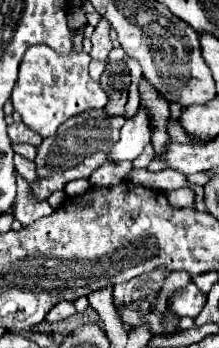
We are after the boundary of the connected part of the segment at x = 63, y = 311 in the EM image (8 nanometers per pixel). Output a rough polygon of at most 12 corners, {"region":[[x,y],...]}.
{"region":[[58,302],[48,314],[48,322],[58,322],[76,314],[72,302]]}

